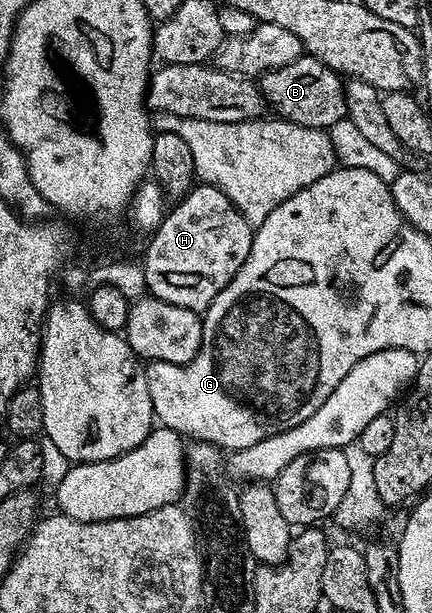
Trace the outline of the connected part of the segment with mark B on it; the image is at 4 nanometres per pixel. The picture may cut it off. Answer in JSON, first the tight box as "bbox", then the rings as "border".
{"bbox":[260,56,346,130],"border":[[[303,56],[261,75],[260,89],[267,107],[275,110],[279,119],[307,126],[313,130],[326,130],[346,118],[346,88],[339,71],[325,66],[319,58]]]}

